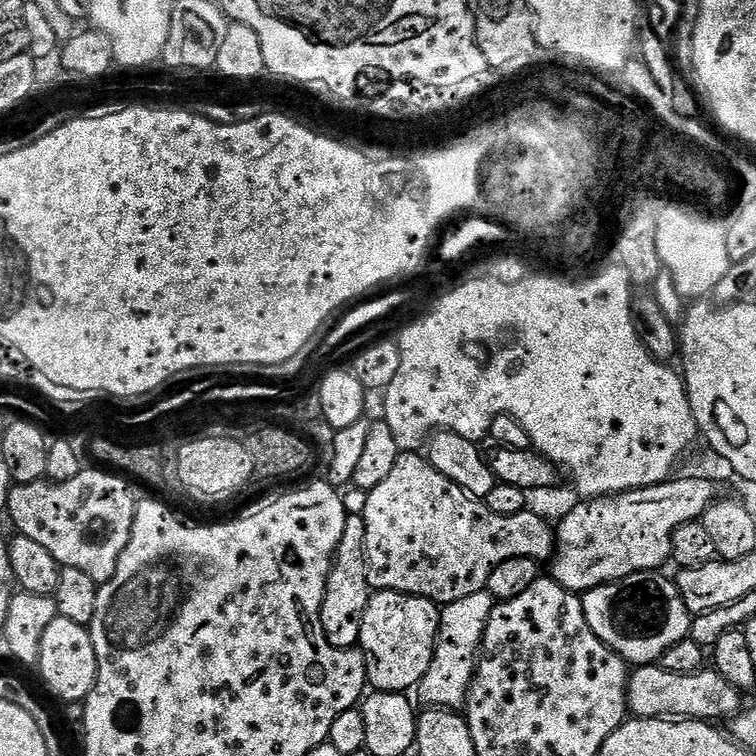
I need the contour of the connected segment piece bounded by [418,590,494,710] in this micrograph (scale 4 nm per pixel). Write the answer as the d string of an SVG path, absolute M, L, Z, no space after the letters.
M487 590L470 594L470 598L458 598L458 602L443 605L440 614L440 632L436 635L436 650L430 662L430 670L418 685L420 700L424 706L460 710L465 707L468 689L476 677L476 666L480 655L480 644L490 622L494 607L492 595Z

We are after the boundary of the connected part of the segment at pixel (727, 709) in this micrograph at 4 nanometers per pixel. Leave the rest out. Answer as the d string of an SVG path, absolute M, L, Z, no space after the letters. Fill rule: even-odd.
M659 663L645 664L631 673L628 711L641 720L679 718L721 722L720 720L727 721L741 711L740 699L740 689L730 686L730 682L726 682L726 678L722 678L714 670L674 674L661 668Z

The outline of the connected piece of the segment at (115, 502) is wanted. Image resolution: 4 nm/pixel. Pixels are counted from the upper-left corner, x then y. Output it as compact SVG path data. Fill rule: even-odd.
M85 467L84 471L78 474L78 478L70 478L70 482L61 484L51 483L47 479L33 484L16 484L8 494L6 515L12 519L19 535L34 538L34 542L46 546L46 550L54 554L60 565L82 570L85 574L90 574L90 578L94 578L97 584L102 585L118 570L118 558L130 542L138 496L132 493L133 485L123 475L96 468Z

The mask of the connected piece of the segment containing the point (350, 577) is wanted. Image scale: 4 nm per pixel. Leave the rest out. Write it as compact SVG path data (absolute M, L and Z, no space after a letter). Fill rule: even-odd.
M349 515L342 542L336 548L332 572L326 582L320 617L322 630L332 648L356 648L360 643L362 618L366 614L370 585L368 583L368 559L366 558L366 526L363 516Z

